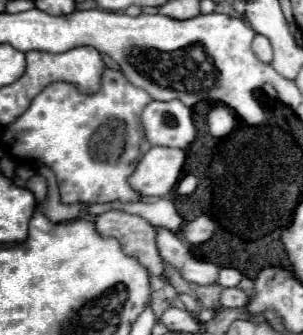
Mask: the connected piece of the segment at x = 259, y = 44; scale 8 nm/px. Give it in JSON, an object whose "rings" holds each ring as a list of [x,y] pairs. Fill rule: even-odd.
{"rings":[[[257,34],[255,36],[255,40],[253,40],[253,52],[255,52],[255,56],[261,60],[261,62],[271,62],[271,58],[273,58],[273,50],[271,50],[271,44],[269,44],[269,40],[265,38],[265,36],[261,36],[261,34]]]}

